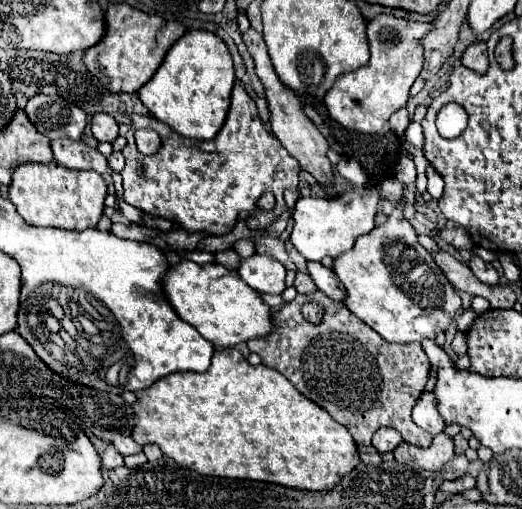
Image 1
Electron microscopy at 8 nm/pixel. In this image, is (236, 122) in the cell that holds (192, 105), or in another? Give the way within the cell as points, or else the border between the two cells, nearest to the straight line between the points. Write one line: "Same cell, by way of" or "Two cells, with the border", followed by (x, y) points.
Two cells, with the border (206, 140), (211, 140), (212, 138), (215, 138), (216, 134), (218, 134), (218, 132), (222, 129), (222, 126), (225, 124), (231, 106), (232, 91)

